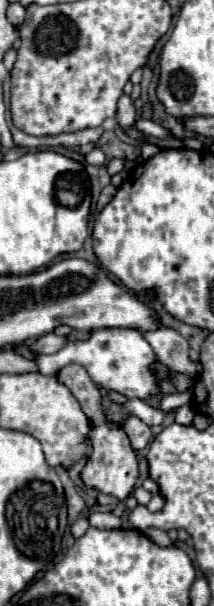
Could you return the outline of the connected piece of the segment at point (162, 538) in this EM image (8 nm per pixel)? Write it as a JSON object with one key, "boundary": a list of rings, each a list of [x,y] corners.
{"boundary":[[[147,529],[145,531],[145,535],[153,541],[153,543],[157,543],[157,545],[161,545],[161,547],[171,547],[173,545],[173,541],[169,539],[169,535],[165,533],[165,531],[161,531],[161,529]]]}

